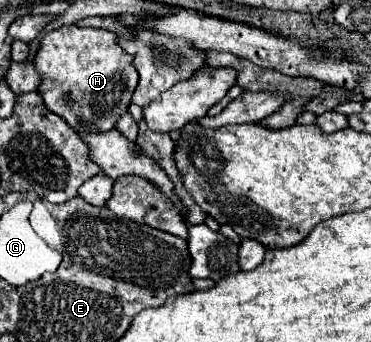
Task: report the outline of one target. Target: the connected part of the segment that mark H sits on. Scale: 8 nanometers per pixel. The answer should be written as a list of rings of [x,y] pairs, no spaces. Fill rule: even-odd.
[[[75,24],[47,32],[41,38],[33,64],[43,76],[39,92],[45,106],[65,118],[69,126],[79,128],[83,120],[97,132],[115,128],[119,116],[129,110],[131,96],[139,80],[133,56],[119,46],[113,32],[101,28],[81,28]],[[65,92],[69,92],[69,98],[65,98]]]

